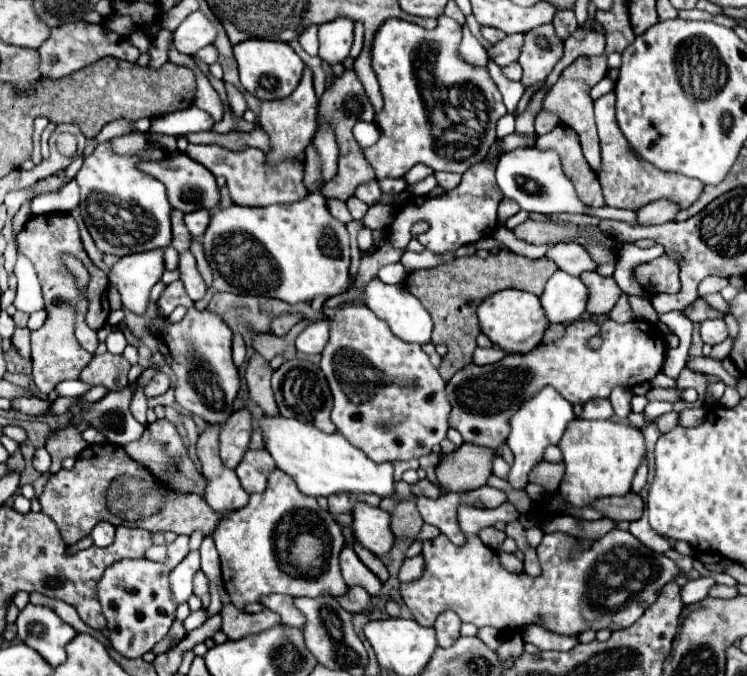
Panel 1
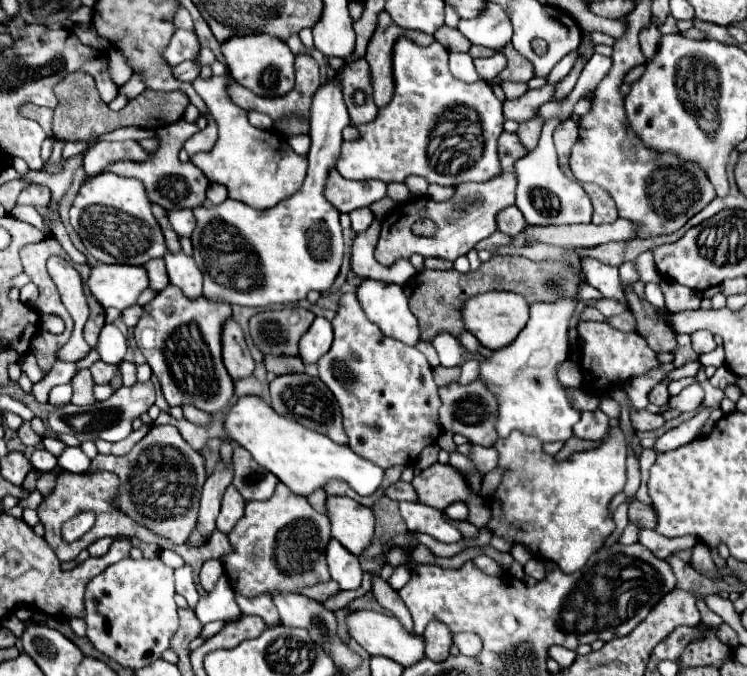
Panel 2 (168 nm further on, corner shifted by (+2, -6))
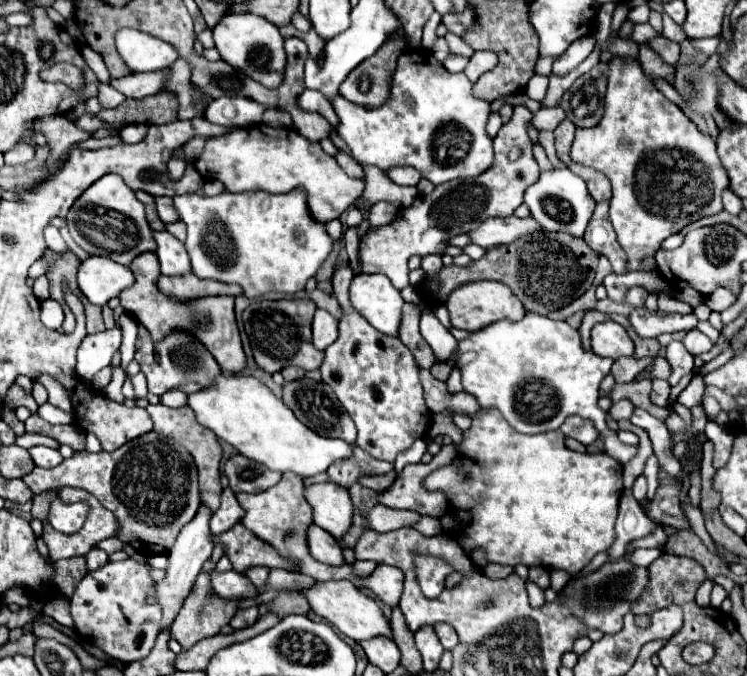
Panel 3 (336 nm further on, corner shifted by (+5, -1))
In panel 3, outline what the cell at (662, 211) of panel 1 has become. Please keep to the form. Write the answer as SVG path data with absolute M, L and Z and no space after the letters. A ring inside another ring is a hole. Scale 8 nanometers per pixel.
M504 217L504 219L486 219L478 229L470 231L468 237L472 243L476 243L482 249L494 247L494 245L506 245L514 239L540 231L538 223L534 223L532 217L518 219L518 217Z

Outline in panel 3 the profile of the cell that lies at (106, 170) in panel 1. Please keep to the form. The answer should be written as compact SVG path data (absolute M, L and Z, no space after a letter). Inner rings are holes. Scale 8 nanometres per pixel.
M114 173L100 177L92 183L70 207L66 223L72 239L88 253L108 257L120 265L130 265L134 257L146 251L154 251L152 229L146 223L144 207L136 199L134 191L128 189L122 179ZM124 217L124 219L120 219Z

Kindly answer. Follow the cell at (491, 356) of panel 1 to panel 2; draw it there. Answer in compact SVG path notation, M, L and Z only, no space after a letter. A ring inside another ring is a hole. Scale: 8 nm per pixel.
M469 360L469 362L465 362L463 366L461 366L461 378L459 378L459 382L461 384L467 384L467 382L471 382L471 380L475 380L479 376L479 360Z

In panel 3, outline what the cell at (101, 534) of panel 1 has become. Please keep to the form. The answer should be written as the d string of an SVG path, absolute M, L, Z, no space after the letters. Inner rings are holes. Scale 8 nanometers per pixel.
M94 547L94 549L92 549L88 555L86 555L88 571L94 571L94 569L102 567L106 561L108 561L108 555L106 555L102 549L98 549L98 547Z

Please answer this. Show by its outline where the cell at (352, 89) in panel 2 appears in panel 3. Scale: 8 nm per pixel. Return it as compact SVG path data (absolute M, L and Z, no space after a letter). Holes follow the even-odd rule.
M390 37L378 55L360 63L342 83L340 93L358 105L382 105L390 95L390 83L398 57L406 51L406 43L400 37Z

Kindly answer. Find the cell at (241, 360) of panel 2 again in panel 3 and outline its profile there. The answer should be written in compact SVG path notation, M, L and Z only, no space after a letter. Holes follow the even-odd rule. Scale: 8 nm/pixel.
M154 253L138 255L128 267L134 271L136 281L132 287L126 287L118 295L120 305L132 319L136 319L140 325L144 325L150 331L154 341L164 339L174 329L176 331L182 329L184 333L194 335L214 355L214 359L218 361L224 373L240 373L246 367L246 355L242 349L240 331L234 317L234 297L216 295L216 297L202 297L202 299L178 303L158 289L157 283L161 272L158 257Z

